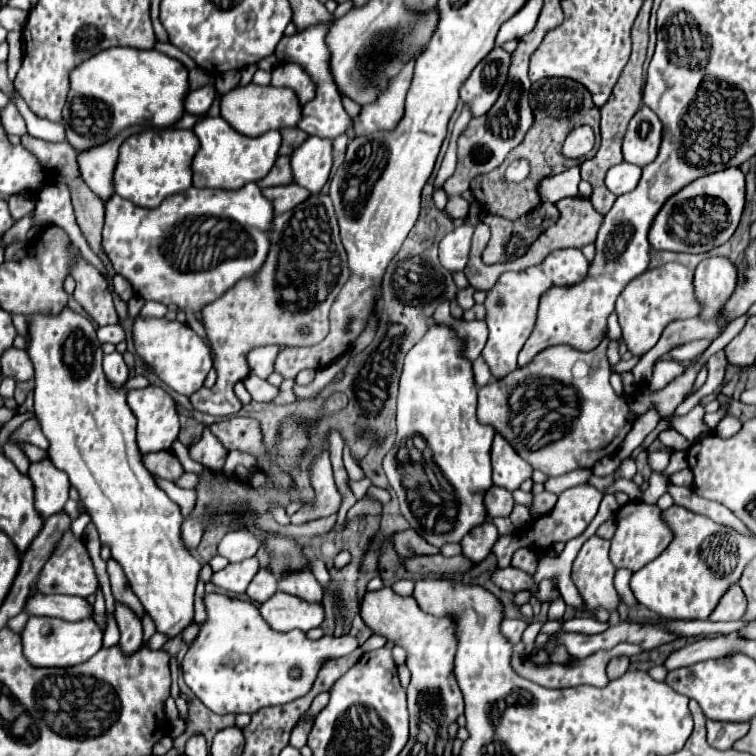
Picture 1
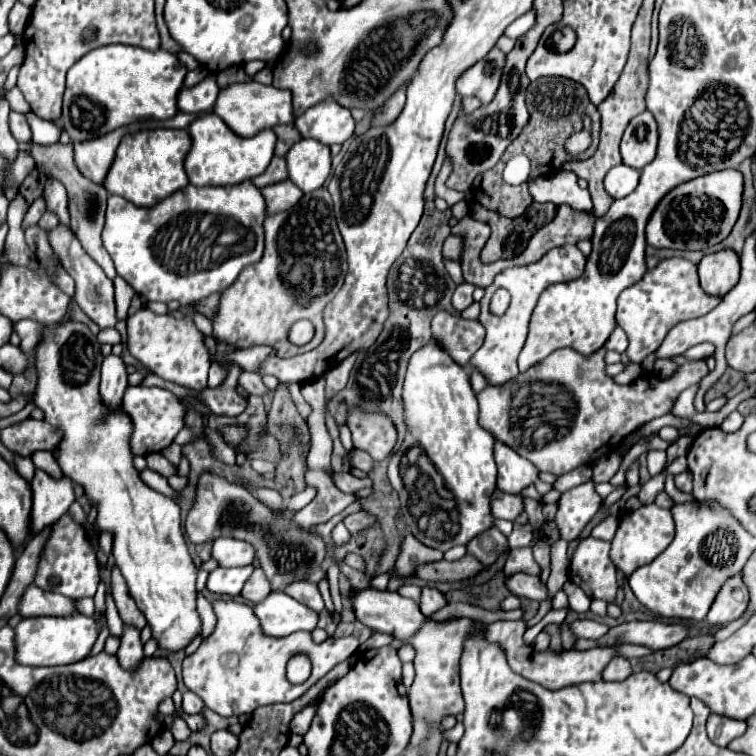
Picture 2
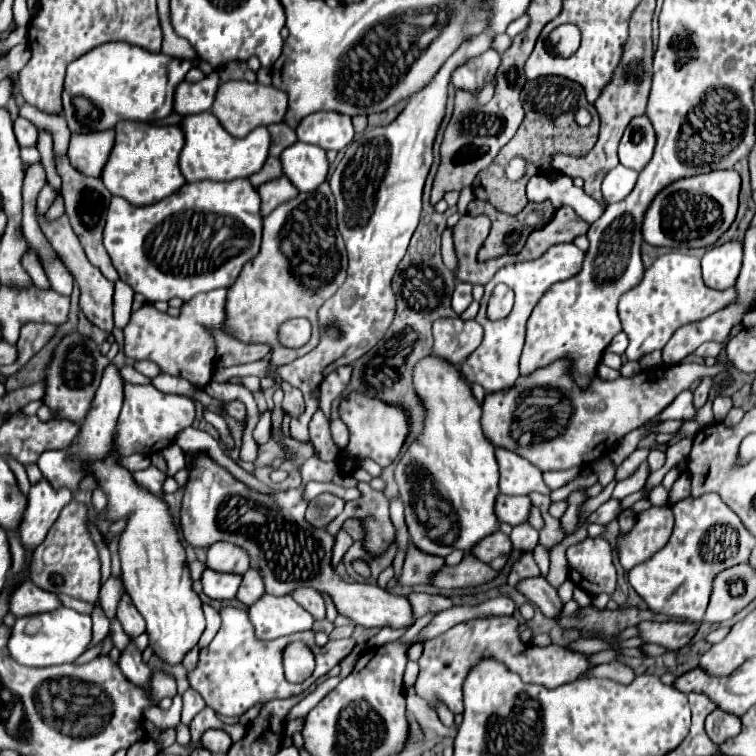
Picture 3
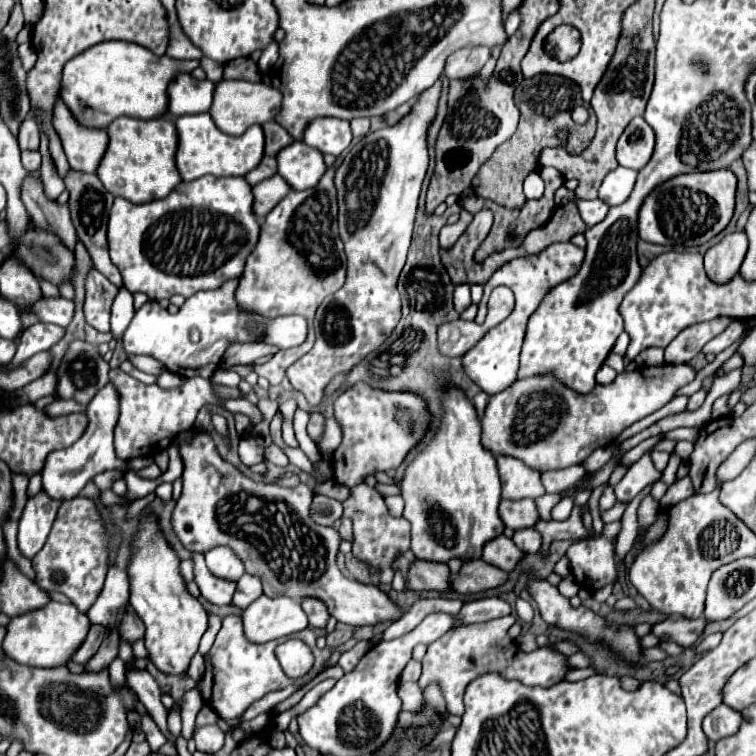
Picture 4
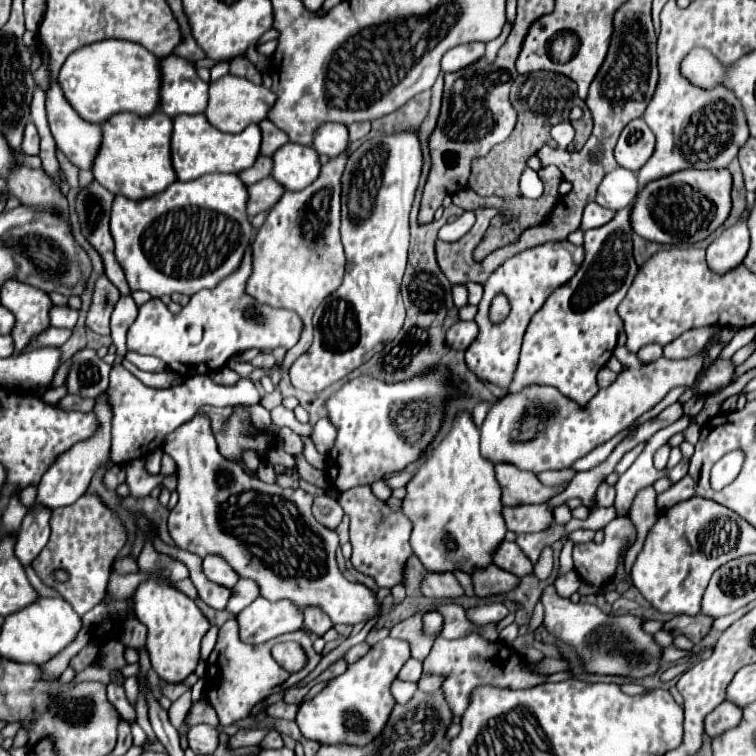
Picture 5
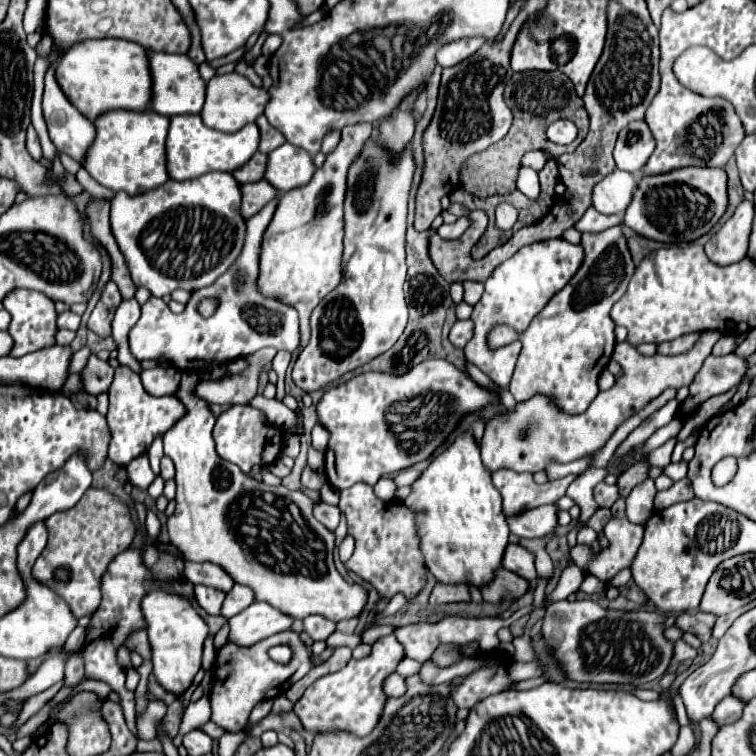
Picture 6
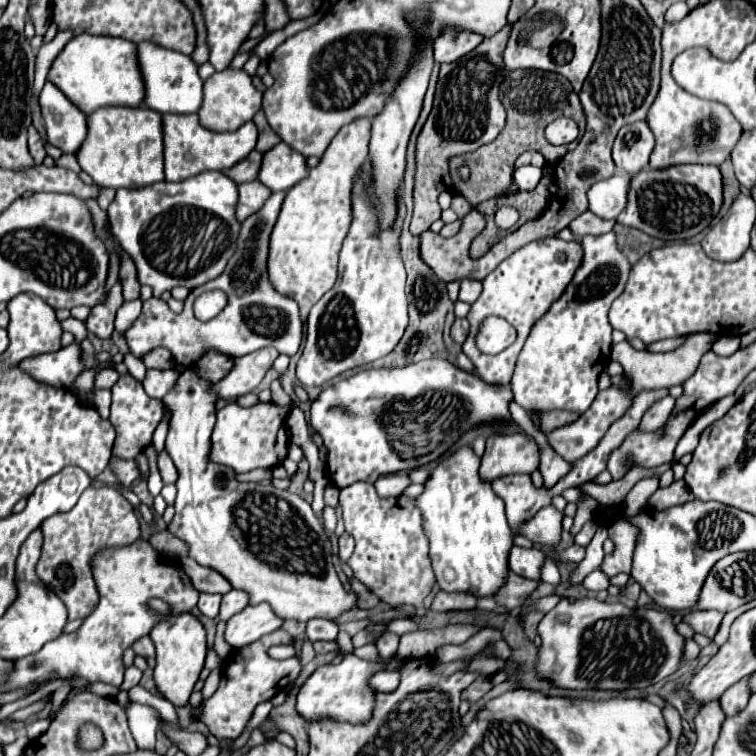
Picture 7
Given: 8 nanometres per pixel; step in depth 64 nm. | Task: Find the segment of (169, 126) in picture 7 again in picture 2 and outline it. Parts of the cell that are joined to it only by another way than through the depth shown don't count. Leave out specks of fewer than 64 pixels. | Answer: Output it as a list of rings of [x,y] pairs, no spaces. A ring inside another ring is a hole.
[[[212,112],[192,120],[188,126],[188,134],[192,146],[184,158],[184,170],[188,174],[190,184],[194,186],[206,186],[206,184],[230,186],[230,184],[240,184],[244,180],[250,180],[268,168],[276,146],[276,134],[270,128],[260,130],[252,138],[240,138],[224,124],[224,120],[220,120]]]

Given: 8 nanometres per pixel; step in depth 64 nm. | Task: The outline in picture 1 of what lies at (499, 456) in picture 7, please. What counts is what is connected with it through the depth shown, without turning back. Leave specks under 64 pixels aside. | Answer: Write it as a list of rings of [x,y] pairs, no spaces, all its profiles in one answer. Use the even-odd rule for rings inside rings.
[[[749,317],[732,321],[714,340],[696,364],[686,366],[684,374],[666,388],[652,392],[644,386],[644,404],[632,404],[634,394],[616,394],[608,382],[610,364],[606,360],[606,340],[592,352],[578,352],[572,346],[552,346],[536,356],[528,366],[516,368],[502,380],[494,380],[478,390],[478,418],[490,424],[508,444],[534,468],[546,476],[562,476],[578,468],[592,468],[596,460],[614,456],[636,418],[654,408],[662,418],[670,416],[690,392],[706,360],[724,349],[745,326]],[[582,360],[588,366],[586,376],[574,376],[574,364]]]

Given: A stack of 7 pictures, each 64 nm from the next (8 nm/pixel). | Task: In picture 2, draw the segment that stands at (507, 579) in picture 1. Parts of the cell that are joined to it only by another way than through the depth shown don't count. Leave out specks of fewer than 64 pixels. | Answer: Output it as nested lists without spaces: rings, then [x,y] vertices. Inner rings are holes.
[[[514,574],[512,578],[506,578],[508,590],[512,590],[516,596],[530,598],[536,602],[548,600],[548,588],[540,580],[540,576],[530,576],[530,574]]]

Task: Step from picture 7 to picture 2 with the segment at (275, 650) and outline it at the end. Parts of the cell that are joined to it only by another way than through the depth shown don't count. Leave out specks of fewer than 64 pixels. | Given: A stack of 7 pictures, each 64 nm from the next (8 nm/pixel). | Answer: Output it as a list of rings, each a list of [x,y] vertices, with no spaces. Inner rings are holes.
[[[298,652],[298,654],[294,654],[288,660],[288,672],[286,672],[286,676],[288,676],[288,680],[292,684],[302,684],[304,680],[308,680],[310,670],[312,670],[312,666],[310,666],[308,656],[304,652]]]

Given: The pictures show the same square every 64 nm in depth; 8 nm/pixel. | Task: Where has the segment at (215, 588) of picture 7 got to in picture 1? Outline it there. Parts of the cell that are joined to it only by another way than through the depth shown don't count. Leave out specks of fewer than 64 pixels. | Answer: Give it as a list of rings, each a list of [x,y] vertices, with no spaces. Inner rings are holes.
[[[228,532],[220,544],[218,544],[218,554],[224,556],[230,564],[242,562],[246,558],[252,558],[256,554],[256,550],[260,548],[260,540],[256,538],[256,534],[252,532]]]

